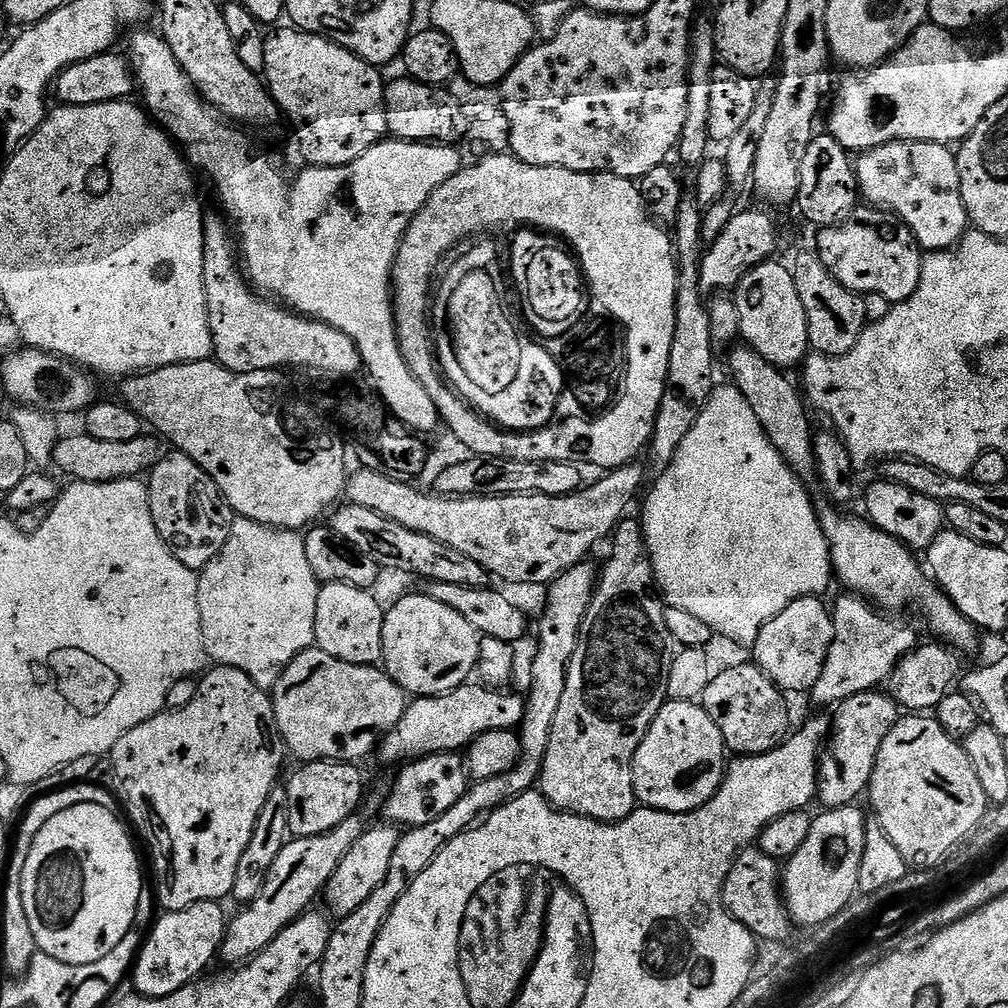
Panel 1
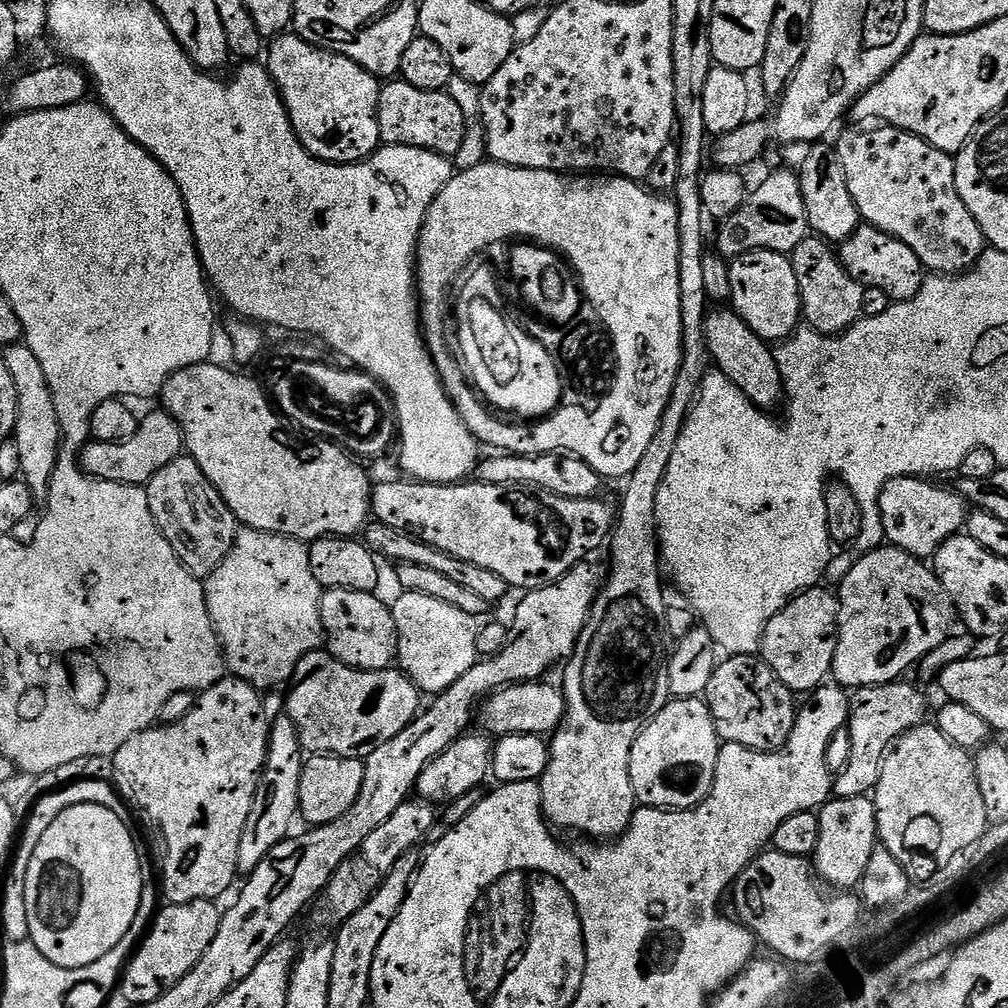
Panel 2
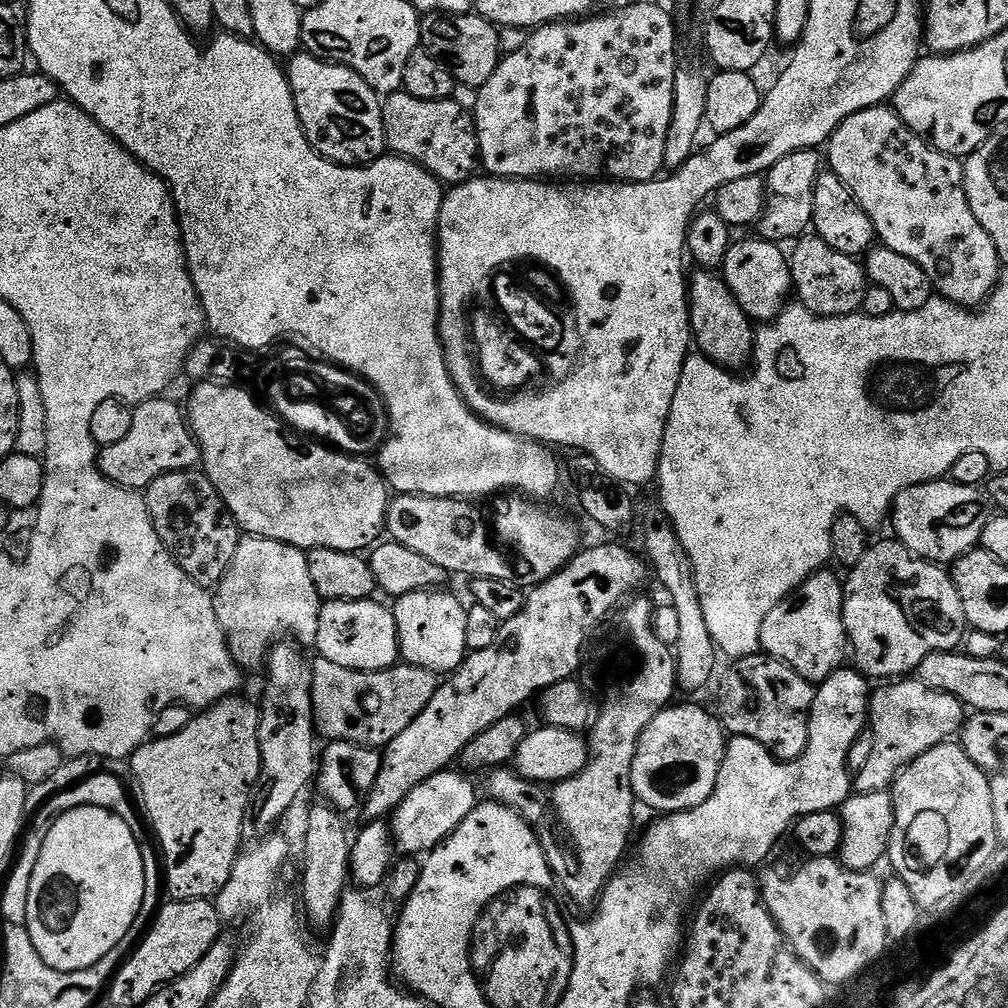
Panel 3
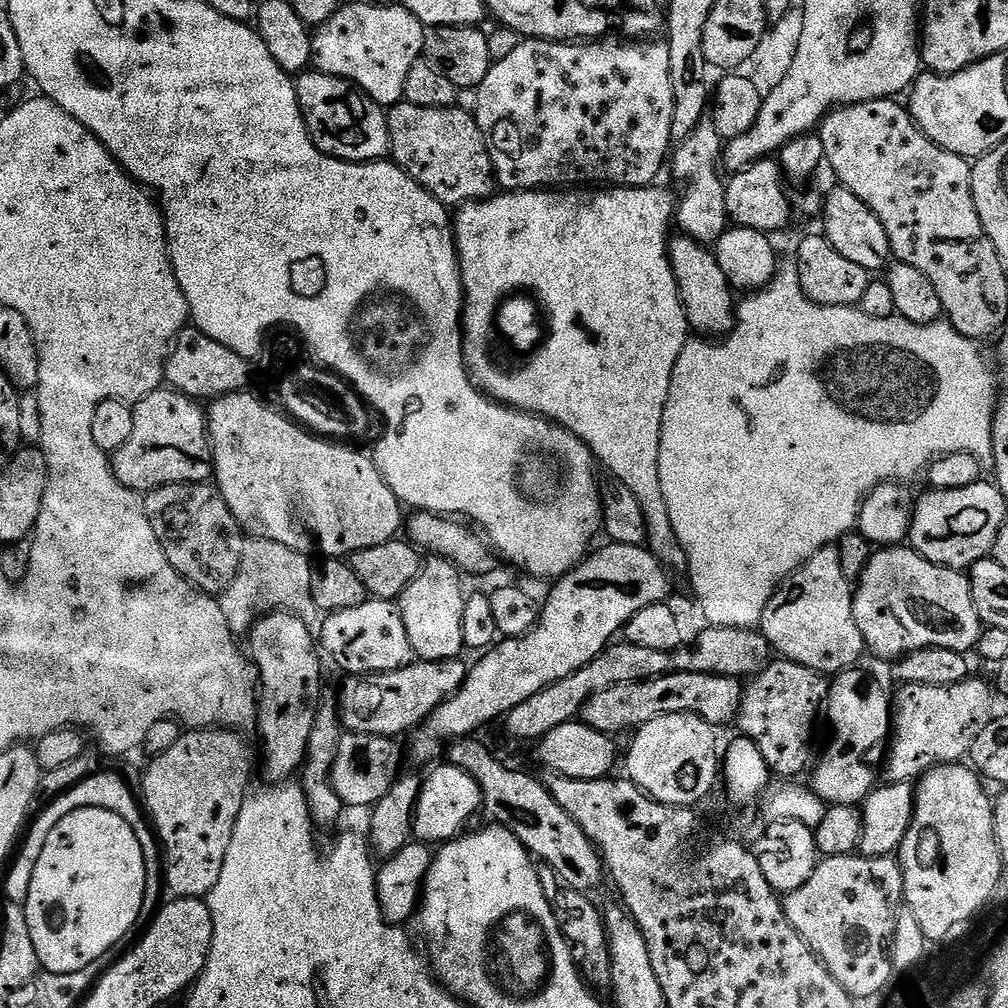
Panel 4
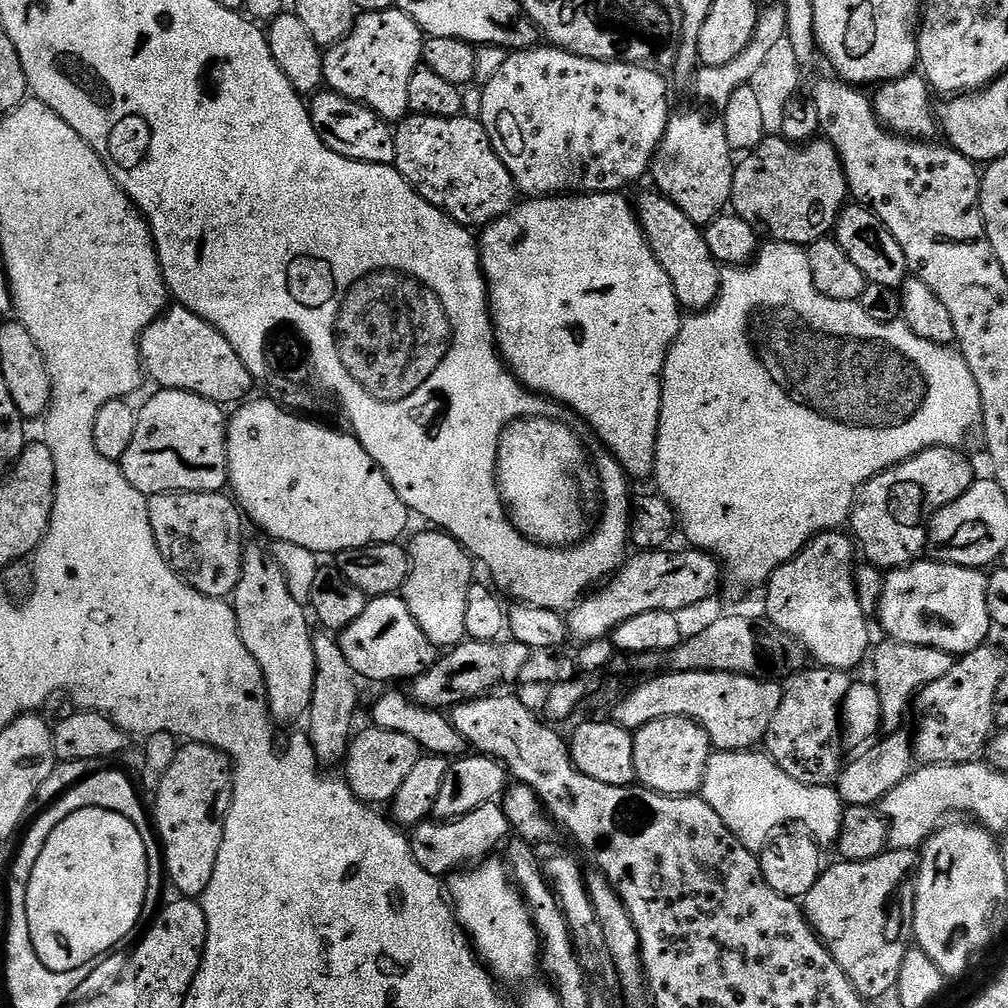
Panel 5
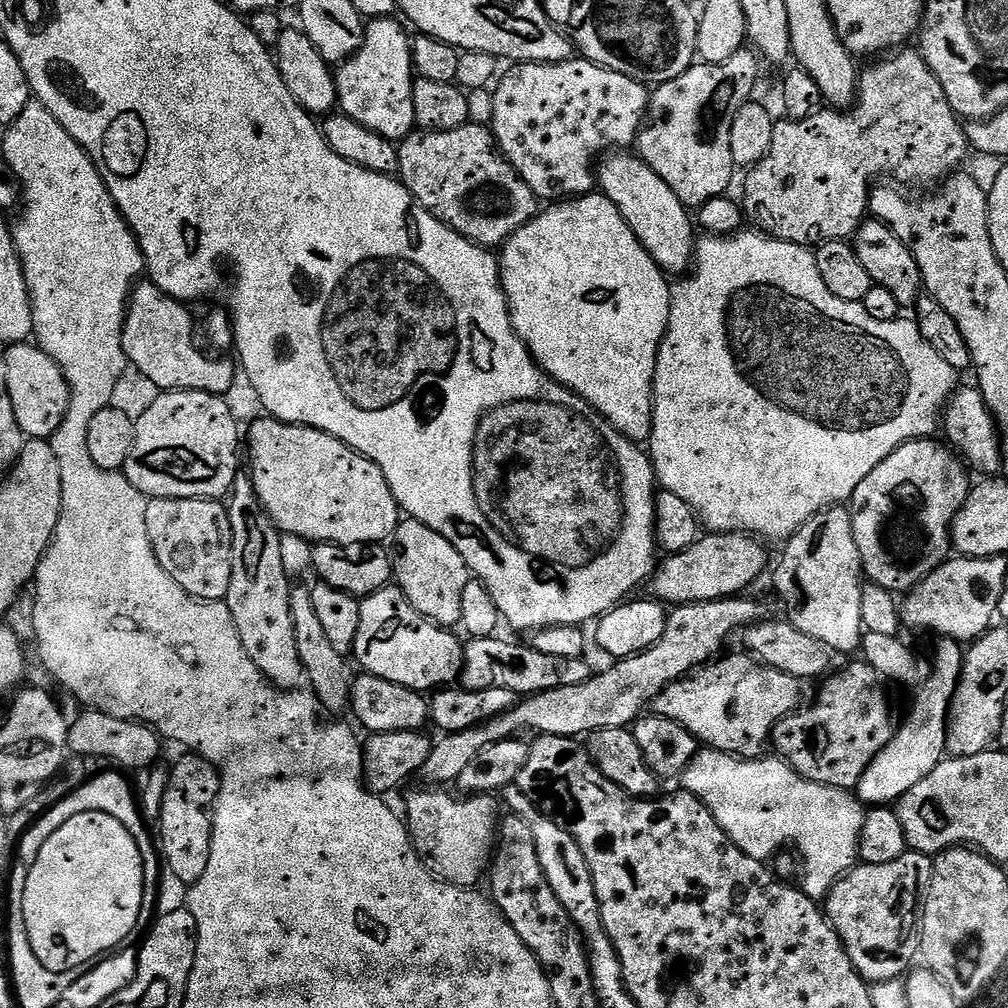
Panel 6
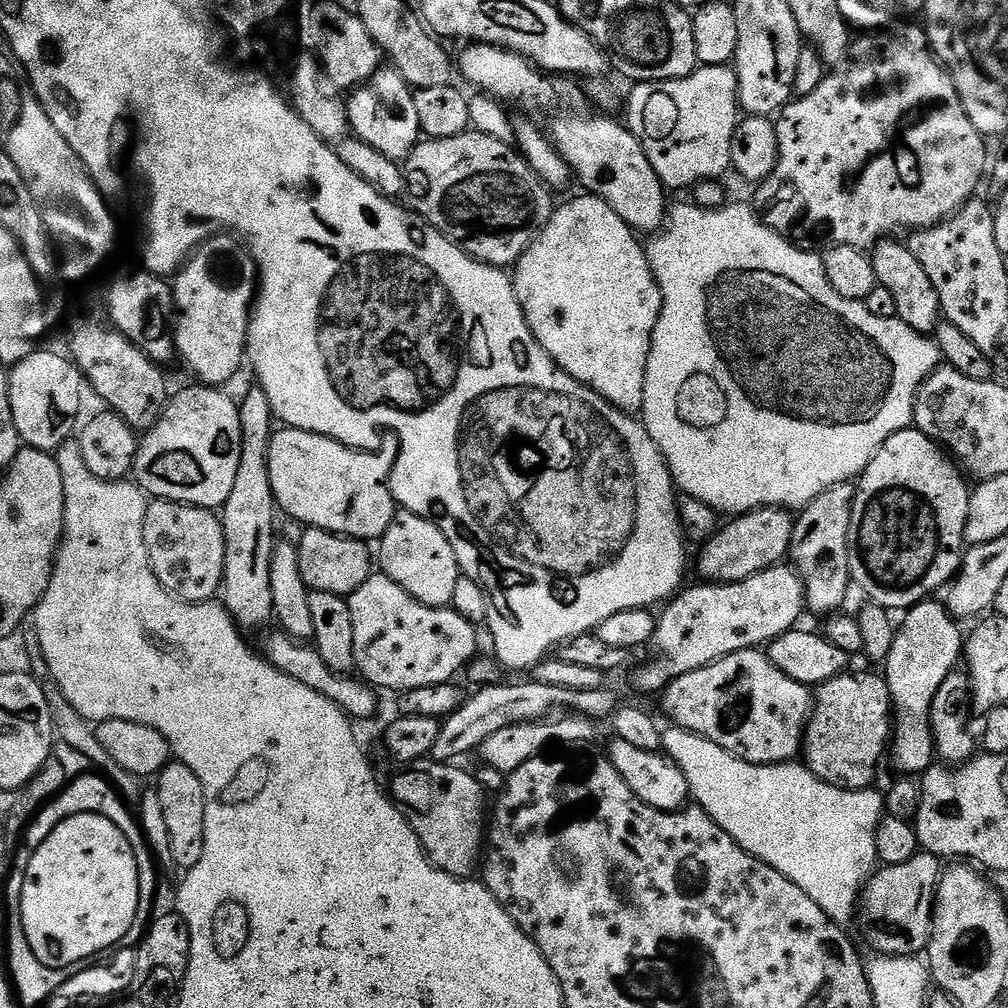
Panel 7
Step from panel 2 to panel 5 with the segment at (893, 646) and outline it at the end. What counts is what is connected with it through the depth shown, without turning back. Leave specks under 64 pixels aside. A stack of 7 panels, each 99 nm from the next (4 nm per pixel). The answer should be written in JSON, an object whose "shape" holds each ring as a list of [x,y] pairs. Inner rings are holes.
{"shape":[[[921,558],[904,568],[893,568],[885,575],[884,589],[878,609],[878,621],[897,645],[917,644],[951,652],[959,658],[966,652],[985,647],[994,627],[986,602],[988,576],[979,568],[963,568],[957,564],[942,564],[931,558]]]}

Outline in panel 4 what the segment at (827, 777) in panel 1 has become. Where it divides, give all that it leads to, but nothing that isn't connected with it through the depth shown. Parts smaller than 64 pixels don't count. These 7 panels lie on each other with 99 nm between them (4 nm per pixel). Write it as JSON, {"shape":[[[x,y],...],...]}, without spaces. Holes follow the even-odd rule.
{"shape":[[[965,678],[962,682],[958,682],[957,684],[949,684],[947,686],[943,684],[935,684],[934,686],[926,686],[925,684],[904,684],[903,687],[901,687],[901,692],[897,694],[897,696],[894,696],[894,703],[891,705],[890,708],[890,743],[887,745],[888,748],[888,765],[884,768],[884,776],[883,779],[887,781],[887,783],[890,784],[907,784],[909,782],[916,782],[919,781],[920,777],[924,775],[924,773],[928,772],[931,768],[939,768],[942,764],[954,764],[960,761],[963,761],[965,757],[969,755],[972,751],[972,747],[974,746],[974,742],[978,738],[978,734],[982,734],[982,730],[985,726],[988,725],[989,720],[993,719],[994,711],[992,712],[992,692],[993,689],[990,687],[988,689],[988,684],[984,680],[972,680],[973,678]]]}

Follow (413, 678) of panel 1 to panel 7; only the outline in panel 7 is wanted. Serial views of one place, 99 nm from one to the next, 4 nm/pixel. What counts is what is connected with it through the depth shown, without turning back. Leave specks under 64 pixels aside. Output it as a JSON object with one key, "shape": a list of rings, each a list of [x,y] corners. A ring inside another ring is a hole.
{"shape":[[[397,511],[392,517],[388,531],[378,541],[378,568],[390,577],[406,594],[428,608],[446,608],[454,598],[454,586],[461,578],[454,546],[446,542],[446,534],[426,518],[413,512]]]}

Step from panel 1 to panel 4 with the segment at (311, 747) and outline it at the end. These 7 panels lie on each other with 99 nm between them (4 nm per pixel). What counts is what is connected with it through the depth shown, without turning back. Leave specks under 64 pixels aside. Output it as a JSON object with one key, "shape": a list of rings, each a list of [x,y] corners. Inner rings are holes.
{"shape":[[[463,659],[455,660],[420,660],[407,664],[405,668],[399,668],[393,672],[379,674],[360,674],[355,678],[348,678],[344,689],[338,695],[338,711],[341,725],[347,731],[361,732],[362,734],[374,734],[375,736],[399,737],[399,732],[411,733],[413,729],[424,723],[428,715],[432,713],[442,702],[449,700],[453,694],[464,685],[464,679],[468,676],[469,665],[463,664]]]}

